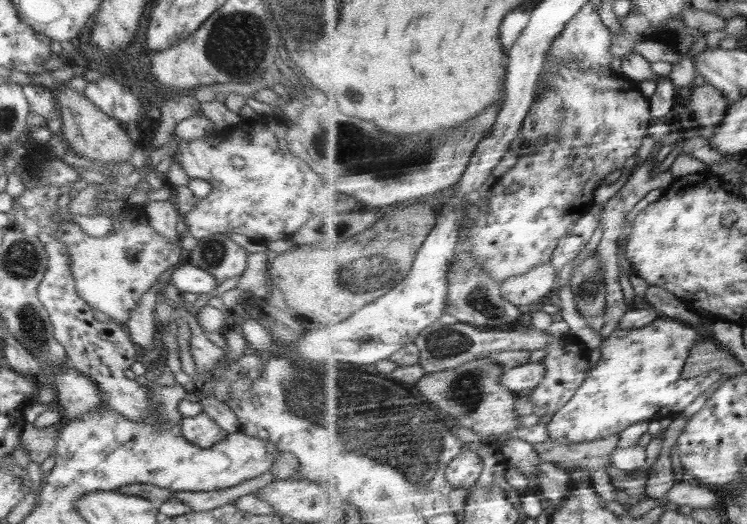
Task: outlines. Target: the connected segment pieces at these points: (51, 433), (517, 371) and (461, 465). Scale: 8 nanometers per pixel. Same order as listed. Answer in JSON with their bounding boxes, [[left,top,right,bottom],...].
[[21,422,63,463],[503,362,549,393],[448,450,485,490]]

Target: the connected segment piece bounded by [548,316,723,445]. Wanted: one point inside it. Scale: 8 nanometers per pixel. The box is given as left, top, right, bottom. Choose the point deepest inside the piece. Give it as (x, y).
(639, 377)

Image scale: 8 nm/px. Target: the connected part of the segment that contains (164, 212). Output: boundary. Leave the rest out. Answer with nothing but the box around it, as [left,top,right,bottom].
[144,200,181,243]

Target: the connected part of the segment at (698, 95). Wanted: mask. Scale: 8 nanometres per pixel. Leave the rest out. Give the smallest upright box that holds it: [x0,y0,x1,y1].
[690,81,731,139]

